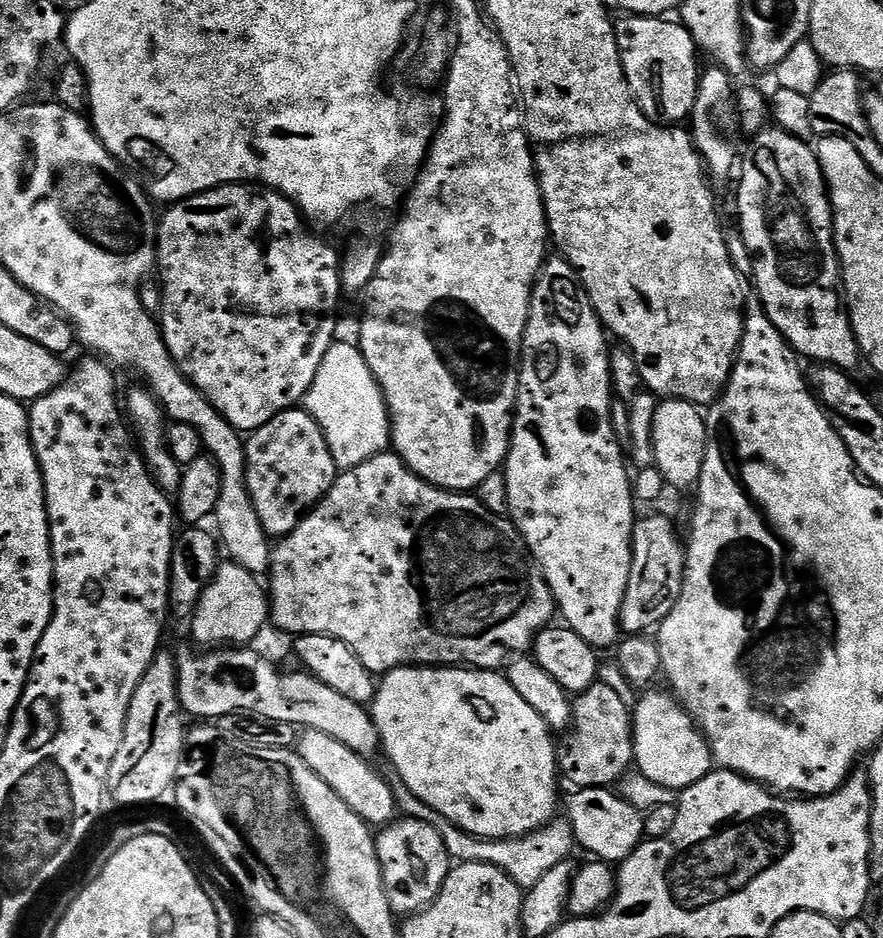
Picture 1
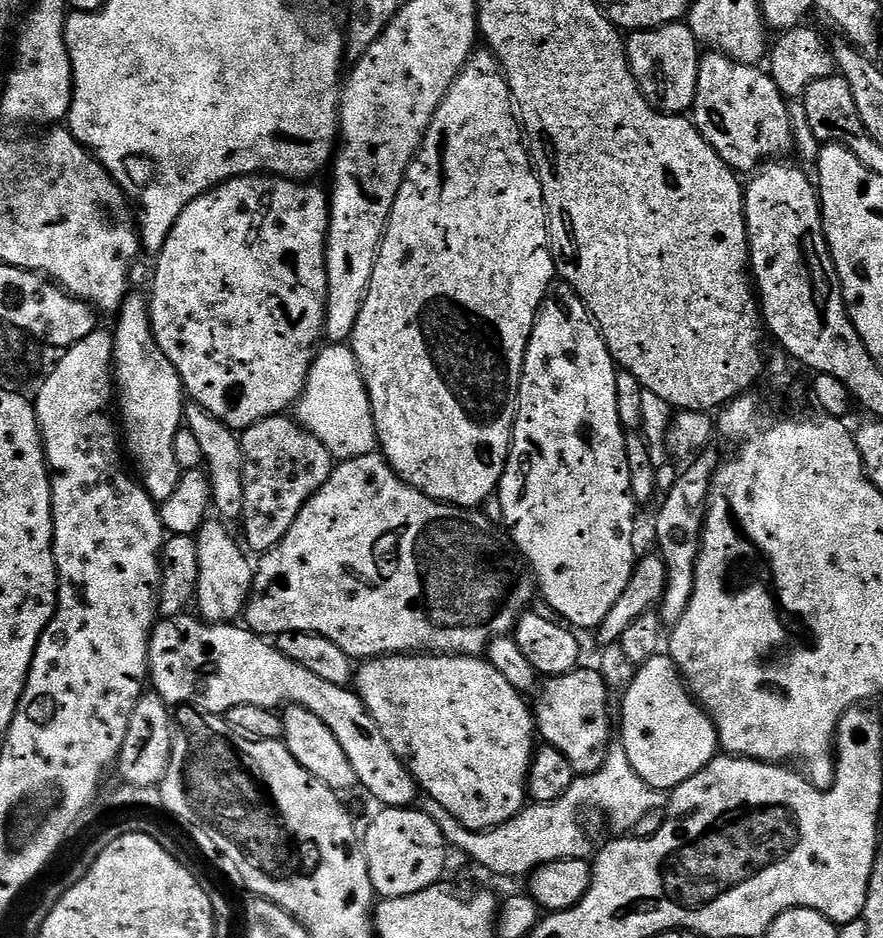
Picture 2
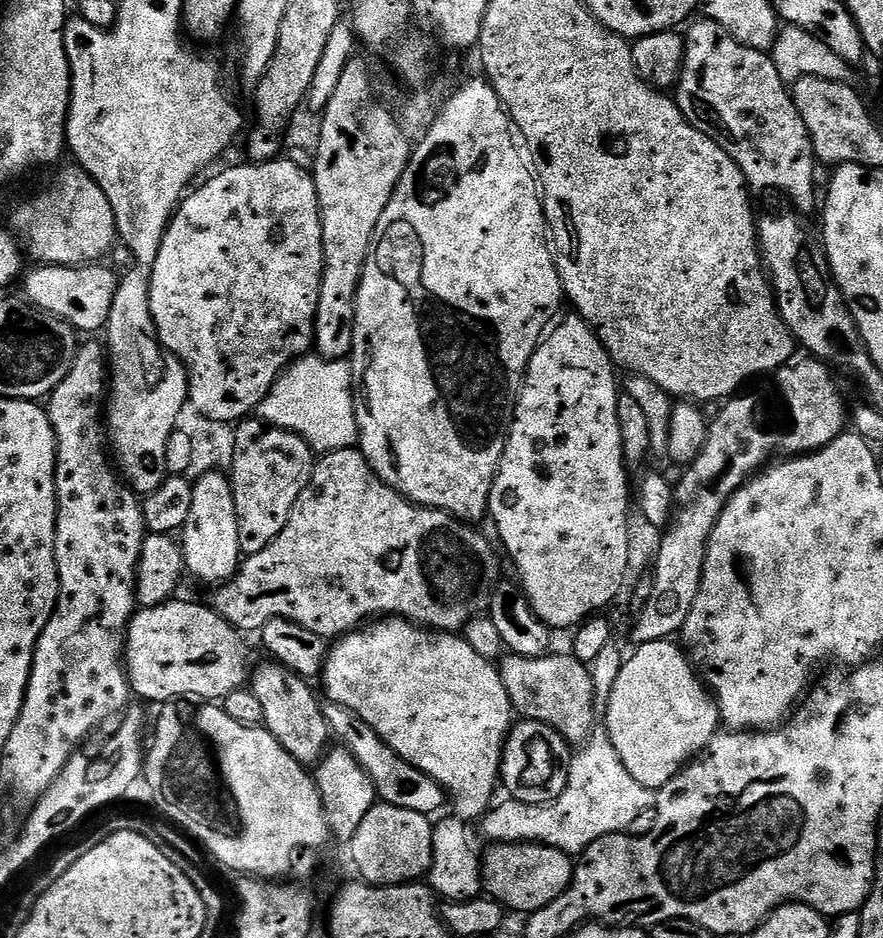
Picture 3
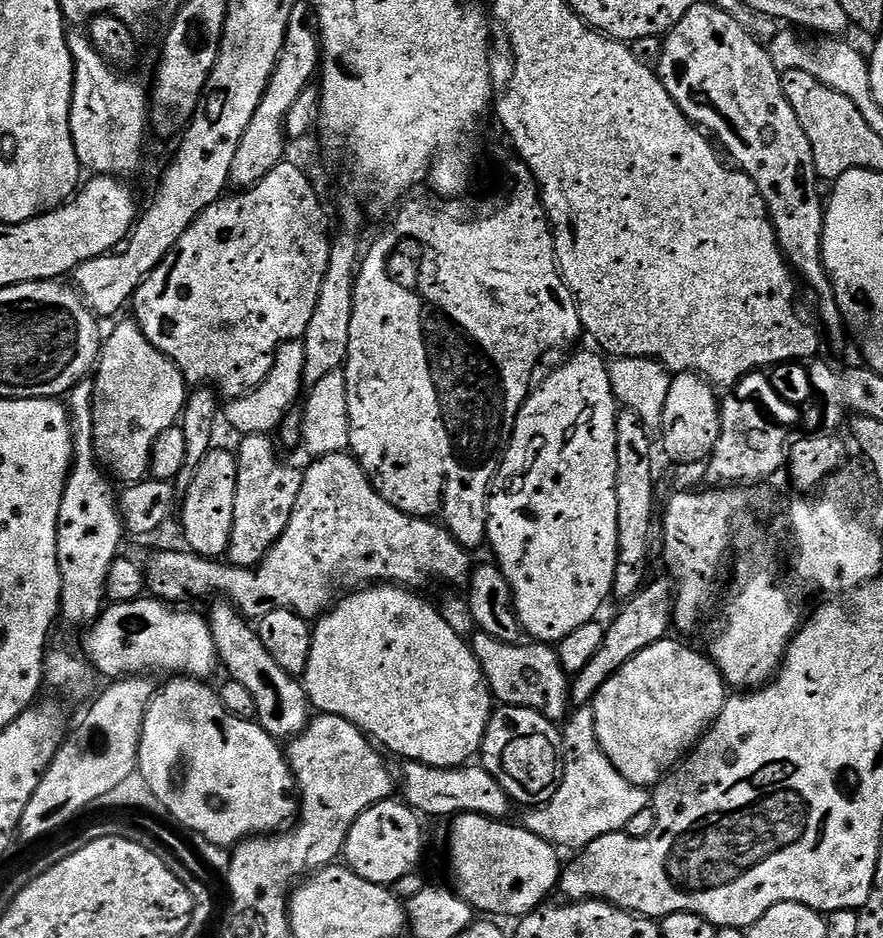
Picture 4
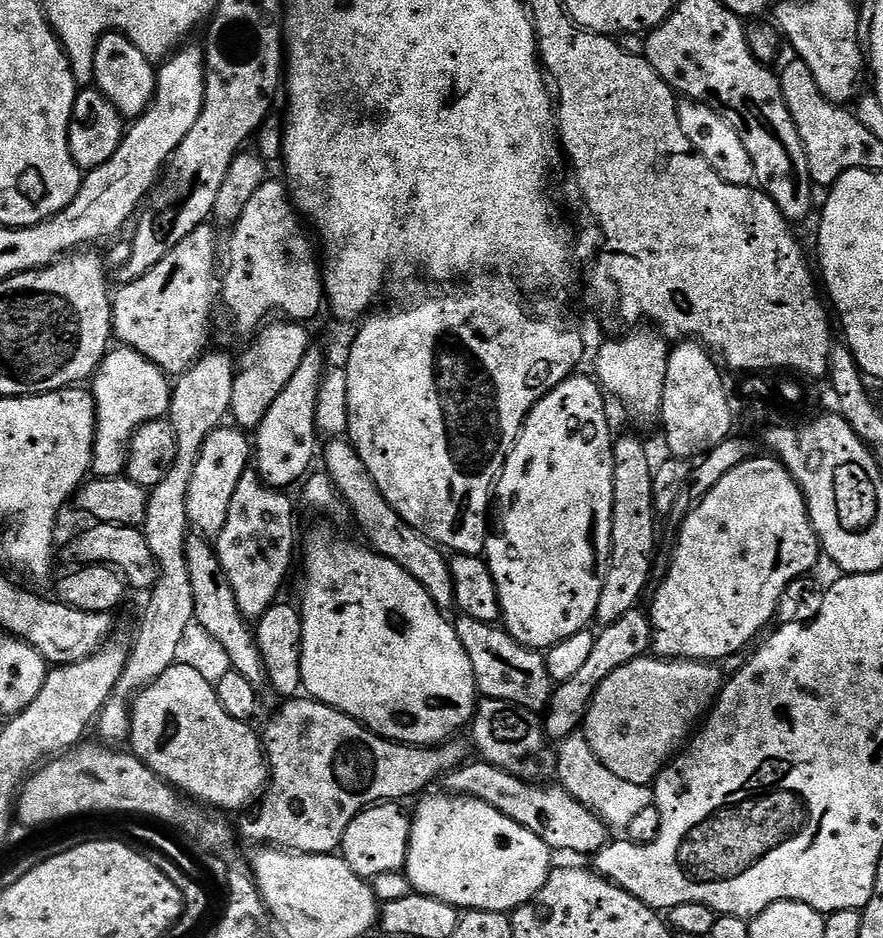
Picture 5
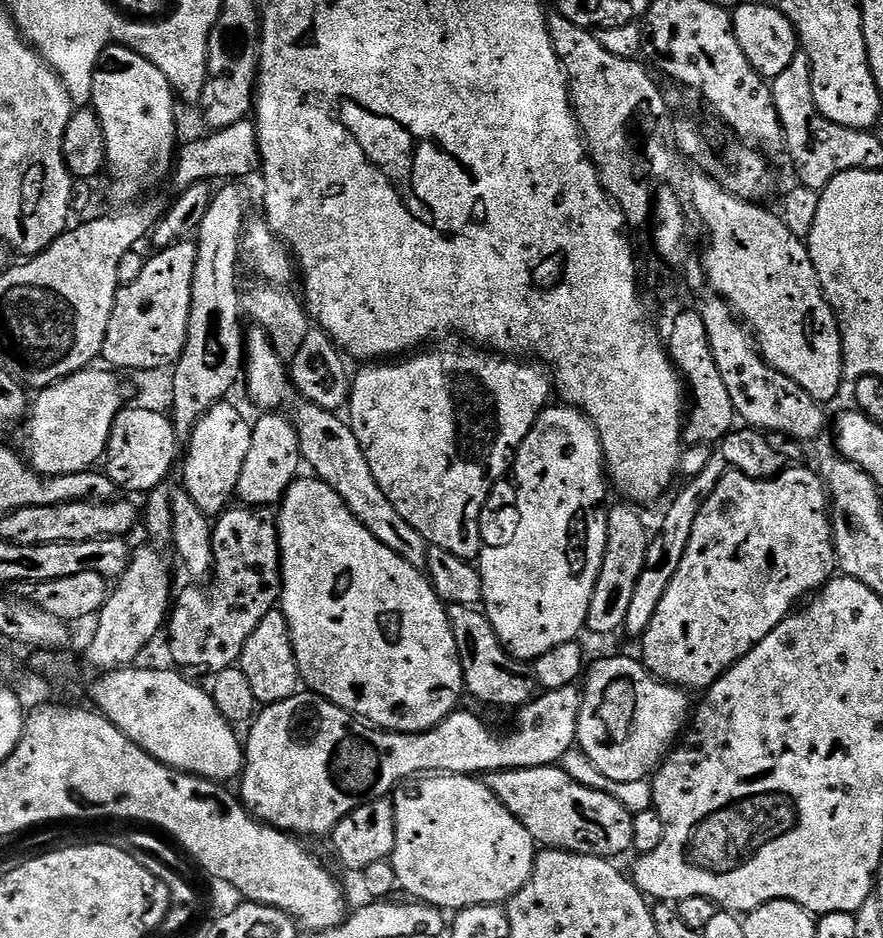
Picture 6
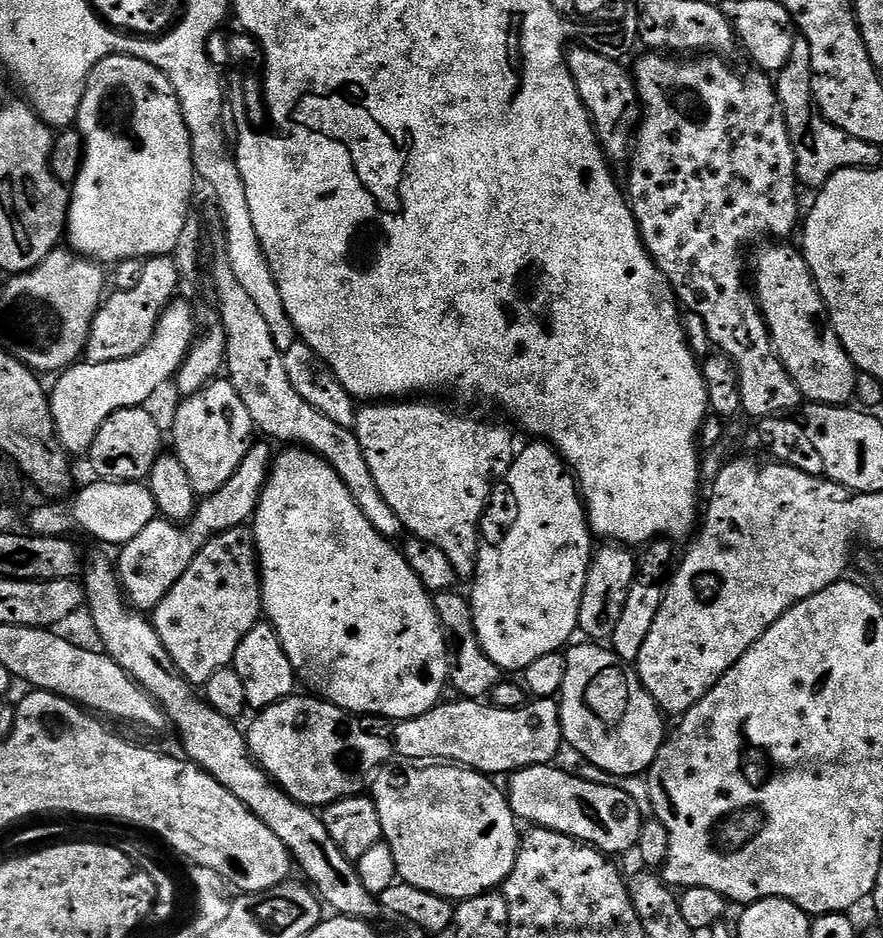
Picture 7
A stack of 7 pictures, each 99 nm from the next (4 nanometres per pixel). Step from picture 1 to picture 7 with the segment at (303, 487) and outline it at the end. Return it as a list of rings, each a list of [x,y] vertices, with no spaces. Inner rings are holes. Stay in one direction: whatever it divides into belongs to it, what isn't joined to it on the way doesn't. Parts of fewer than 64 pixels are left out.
[[[245,526],[235,528],[234,530],[226,530],[225,532],[220,532],[217,536],[210,537],[210,539],[200,547],[200,552],[194,558],[194,562],[190,562],[186,574],[182,574],[182,578],[178,578],[178,582],[174,582],[170,594],[166,594],[166,598],[162,598],[162,602],[158,602],[158,606],[151,613],[150,619],[152,625],[156,628],[158,638],[162,638],[162,642],[170,654],[170,658],[174,658],[174,664],[178,666],[180,673],[188,680],[189,684],[202,686],[207,680],[214,678],[214,674],[218,674],[218,670],[222,670],[231,665],[234,654],[242,642],[242,638],[246,638],[246,634],[250,634],[250,630],[255,624],[261,623],[263,606],[264,590],[260,587],[260,565],[256,555],[256,534],[251,527]]]

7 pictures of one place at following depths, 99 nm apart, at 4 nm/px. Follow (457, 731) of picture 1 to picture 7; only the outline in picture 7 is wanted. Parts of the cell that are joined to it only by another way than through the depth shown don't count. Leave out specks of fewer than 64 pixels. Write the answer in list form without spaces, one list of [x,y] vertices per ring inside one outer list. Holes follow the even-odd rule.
[[[288,446],[284,453],[277,455],[272,462],[272,473],[268,476],[266,486],[260,495],[260,504],[256,508],[254,517],[254,531],[256,534],[256,555],[260,565],[260,587],[264,590],[263,615],[267,623],[276,628],[278,638],[286,650],[286,654],[292,663],[292,669],[301,681],[309,684],[311,691],[317,697],[323,698],[329,704],[336,704],[344,711],[353,714],[365,712],[368,716],[385,716],[391,722],[401,720],[413,720],[422,714],[426,714],[445,699],[444,687],[450,684],[450,645],[448,637],[440,624],[436,613],[436,601],[433,593],[424,587],[418,574],[408,564],[399,547],[396,548],[391,539],[382,535],[362,514],[358,502],[350,494],[346,482],[324,458],[317,452],[309,452],[303,446]]]

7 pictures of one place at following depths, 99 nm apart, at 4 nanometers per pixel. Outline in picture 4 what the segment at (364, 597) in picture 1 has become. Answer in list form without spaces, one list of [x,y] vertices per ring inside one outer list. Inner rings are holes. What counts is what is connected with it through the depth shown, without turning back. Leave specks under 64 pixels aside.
[[[347,451],[317,456],[311,463],[309,468],[303,469],[302,490],[298,490],[294,514],[290,514],[290,522],[282,538],[274,542],[261,564],[254,568],[235,568],[230,563],[200,556],[191,550],[156,552],[146,560],[147,591],[155,599],[173,606],[184,606],[187,600],[200,600],[203,596],[213,595],[231,601],[245,618],[259,618],[270,614],[275,608],[285,608],[312,622],[329,611],[338,598],[381,582],[409,590],[424,590],[420,588],[426,587],[431,580],[467,585],[474,560],[468,557],[471,556],[469,549],[463,548],[443,523],[411,516],[386,502],[386,498],[374,490],[356,457]]]

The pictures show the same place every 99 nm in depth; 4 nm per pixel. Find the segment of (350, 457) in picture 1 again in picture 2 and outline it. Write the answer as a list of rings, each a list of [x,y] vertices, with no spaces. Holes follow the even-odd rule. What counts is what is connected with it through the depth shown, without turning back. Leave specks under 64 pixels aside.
[[[329,343],[317,351],[316,361],[312,363],[306,378],[304,392],[294,405],[294,416],[304,429],[326,446],[333,461],[358,458],[377,451],[370,398],[356,355],[347,343]]]

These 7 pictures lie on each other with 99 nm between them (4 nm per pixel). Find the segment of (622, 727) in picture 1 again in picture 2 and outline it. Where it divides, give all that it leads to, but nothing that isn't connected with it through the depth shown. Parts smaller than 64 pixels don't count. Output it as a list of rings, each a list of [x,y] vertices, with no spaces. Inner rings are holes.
[[[577,666],[572,672],[547,677],[543,681],[544,693],[541,694],[540,701],[534,704],[534,719],[539,739],[544,739],[543,743],[547,747],[560,751],[565,756],[576,776],[594,774],[594,770],[598,770],[602,762],[606,762],[608,746],[614,740],[614,720],[613,717],[612,720],[608,717],[610,687],[595,667],[584,667]]]

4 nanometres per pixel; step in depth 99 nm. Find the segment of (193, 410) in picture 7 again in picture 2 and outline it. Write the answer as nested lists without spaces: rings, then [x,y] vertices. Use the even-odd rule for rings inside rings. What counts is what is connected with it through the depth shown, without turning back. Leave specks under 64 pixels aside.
[[[209,518],[195,535],[198,546],[198,586],[194,608],[197,608],[195,611],[210,624],[230,624],[239,621],[248,602],[248,596],[252,593],[253,561],[248,561],[249,553],[237,537],[236,541],[228,533],[228,528],[229,525],[225,521]]]

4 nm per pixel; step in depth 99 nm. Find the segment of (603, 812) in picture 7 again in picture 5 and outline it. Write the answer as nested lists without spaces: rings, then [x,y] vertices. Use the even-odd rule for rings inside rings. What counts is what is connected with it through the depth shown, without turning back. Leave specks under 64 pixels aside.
[[[465,762],[443,777],[442,784],[448,787],[445,789],[457,796],[469,796],[494,806],[494,810],[506,814],[506,818],[514,818],[514,822],[526,826],[526,830],[538,834],[538,838],[553,850],[561,848],[564,852],[595,854],[610,842],[608,825],[587,806],[578,803],[565,788],[551,788],[552,784],[548,782],[528,783],[492,764],[477,763]]]

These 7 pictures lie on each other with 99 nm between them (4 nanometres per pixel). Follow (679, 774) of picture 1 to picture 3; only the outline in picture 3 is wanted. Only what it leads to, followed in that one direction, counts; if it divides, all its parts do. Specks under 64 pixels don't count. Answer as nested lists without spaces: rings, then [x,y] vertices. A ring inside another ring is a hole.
[[[659,640],[641,644],[635,651],[621,666],[612,689],[606,692],[606,711],[602,720],[610,734],[610,742],[614,742],[614,750],[618,750],[618,758],[622,758],[626,770],[630,770],[630,774],[634,774],[634,778],[638,778],[642,786],[659,790],[666,786],[666,782],[673,780],[684,769],[685,764],[695,760],[704,751],[704,747],[712,741],[721,727],[722,721],[715,699],[679,643]]]

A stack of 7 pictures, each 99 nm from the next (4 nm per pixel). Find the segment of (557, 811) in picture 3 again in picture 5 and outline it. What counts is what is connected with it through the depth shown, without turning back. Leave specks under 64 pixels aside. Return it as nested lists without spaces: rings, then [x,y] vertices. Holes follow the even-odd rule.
[[[583,731],[575,732],[559,741],[555,749],[556,755],[556,773],[560,778],[559,787],[565,788],[578,803],[584,804],[595,812],[609,829],[627,830],[630,821],[636,817],[642,810],[653,807],[654,792],[647,784],[635,784],[634,782],[625,782],[623,778],[618,778],[618,774],[606,770],[594,754],[590,742],[584,737]]]

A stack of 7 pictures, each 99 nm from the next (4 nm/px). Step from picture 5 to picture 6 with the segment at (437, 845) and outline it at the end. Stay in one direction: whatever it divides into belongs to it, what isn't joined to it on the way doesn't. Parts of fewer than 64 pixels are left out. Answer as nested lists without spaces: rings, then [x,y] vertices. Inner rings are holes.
[[[421,774],[401,784],[391,793],[390,799],[394,806],[394,818],[396,819],[396,851],[392,853],[390,861],[394,868],[394,874],[397,876],[397,885],[401,889],[404,887],[412,895],[409,897],[413,901],[430,904],[433,908],[441,910],[449,910],[448,908],[459,910],[483,904],[503,905],[511,900],[514,894],[518,894],[518,890],[522,890],[522,886],[526,886],[526,882],[531,878],[532,872],[536,868],[538,845],[533,840],[530,830],[526,830],[526,826],[522,826],[522,822],[518,822],[518,818],[514,818],[514,814],[510,814],[510,810],[506,810],[506,806],[502,806],[502,802],[489,790],[483,779],[475,776]]]

